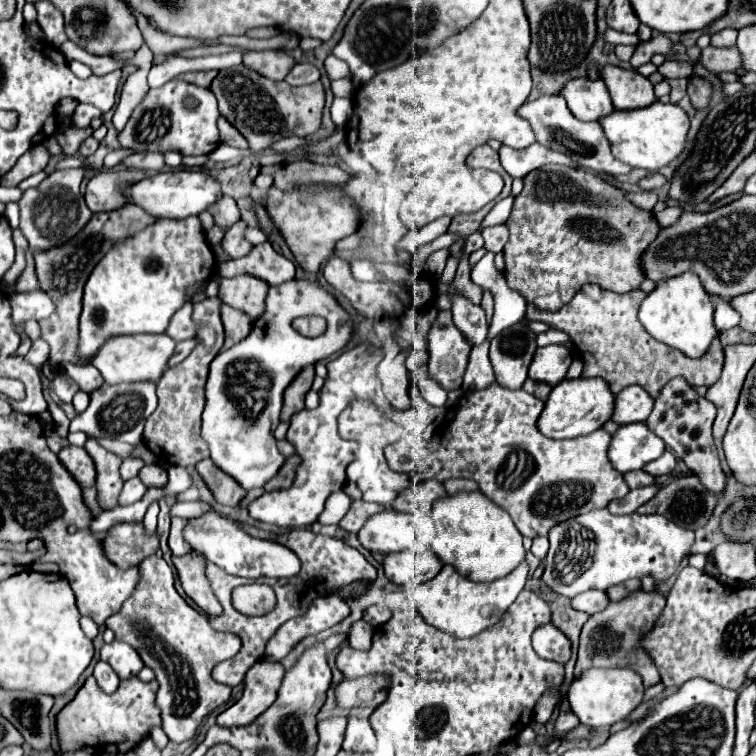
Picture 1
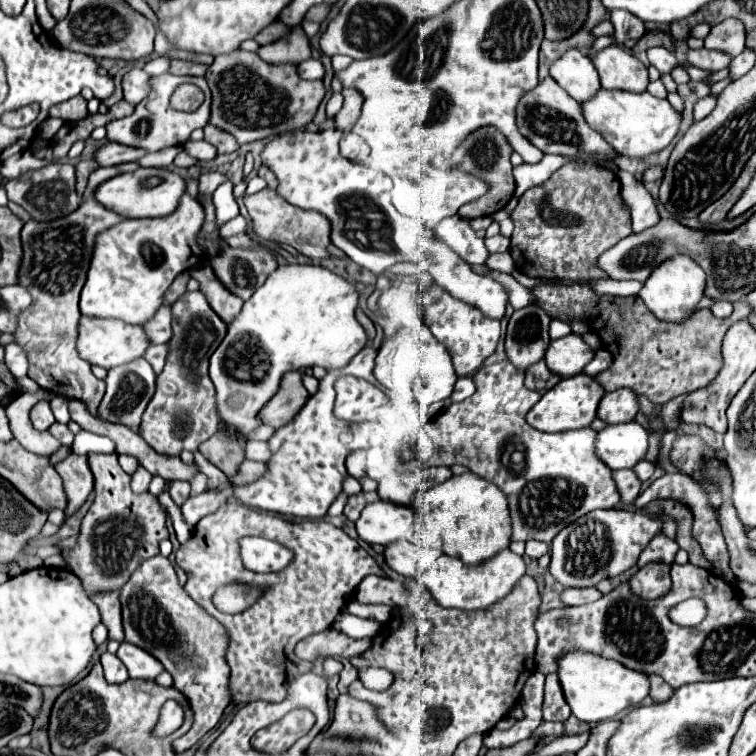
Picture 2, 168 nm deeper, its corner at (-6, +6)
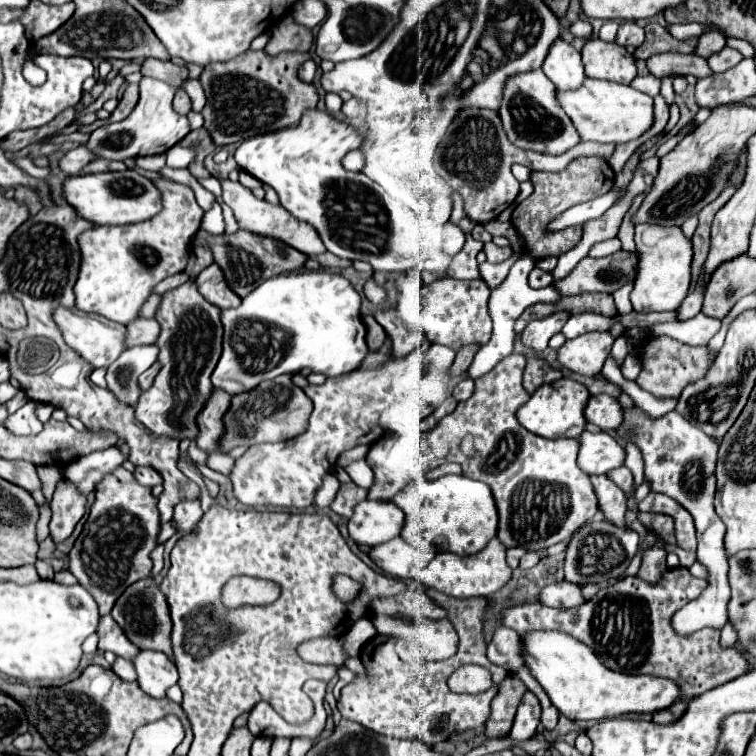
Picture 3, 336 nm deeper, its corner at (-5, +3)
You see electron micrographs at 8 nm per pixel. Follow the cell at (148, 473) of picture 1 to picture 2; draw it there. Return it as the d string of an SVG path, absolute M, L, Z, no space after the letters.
M170 480L168 494L170 494L172 500L180 506L180 504L188 498L188 494L190 494L190 484L184 482L184 480Z

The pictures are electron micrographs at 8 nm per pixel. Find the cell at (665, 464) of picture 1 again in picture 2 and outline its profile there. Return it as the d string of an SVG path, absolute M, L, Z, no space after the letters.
M642 460L642 462L638 462L638 464L634 466L634 472L638 474L638 478L640 478L642 482L646 482L646 480L654 474L654 470L656 470L656 462L650 462L650 460Z

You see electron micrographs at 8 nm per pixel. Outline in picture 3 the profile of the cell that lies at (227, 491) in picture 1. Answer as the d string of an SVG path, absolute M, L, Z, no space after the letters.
M213 389L213 397L209 397L205 409L201 411L201 417L197 417L197 427L199 427L197 445L207 453L217 451L217 439L221 439L225 431L223 415L229 409L229 401L231 397L225 391Z

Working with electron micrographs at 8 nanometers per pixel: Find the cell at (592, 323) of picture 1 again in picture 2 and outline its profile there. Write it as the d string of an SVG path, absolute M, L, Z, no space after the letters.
M538 284L530 292L534 296L532 304L546 310L552 318L568 324L586 322L586 326L600 338L602 348L612 354L610 368L596 374L596 380L606 392L632 388L656 404L664 404L678 394L708 386L724 362L720 350L726 330L750 314L750 308L744 302L734 304L732 316L724 320L714 318L710 310L702 308L688 322L672 326L658 322L638 296L598 294L588 284Z

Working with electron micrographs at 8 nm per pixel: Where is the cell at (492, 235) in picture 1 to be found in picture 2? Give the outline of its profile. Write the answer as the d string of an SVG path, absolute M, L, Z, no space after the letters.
M496 234L492 238L486 238L486 248L490 252L506 252L510 246L510 238L502 236L502 234Z

